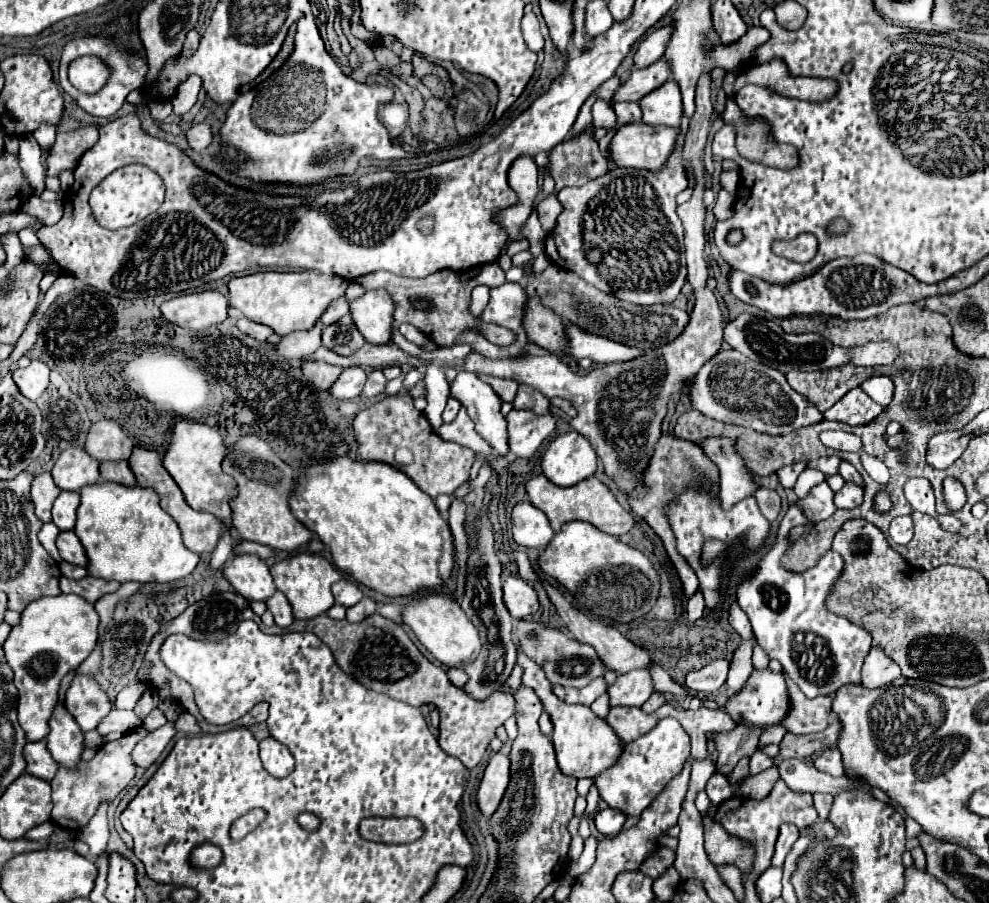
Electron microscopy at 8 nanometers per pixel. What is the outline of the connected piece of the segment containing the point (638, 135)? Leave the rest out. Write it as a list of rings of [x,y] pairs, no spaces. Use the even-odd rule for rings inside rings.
[[[631,123],[617,129],[609,143],[607,161],[611,167],[659,169],[675,147],[677,129],[665,125]]]

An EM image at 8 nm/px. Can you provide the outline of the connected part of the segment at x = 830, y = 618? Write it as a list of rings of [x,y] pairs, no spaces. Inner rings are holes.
[[[791,505],[783,517],[777,531],[777,543],[761,561],[759,571],[751,579],[745,579],[737,589],[737,603],[747,613],[751,627],[755,629],[753,633],[757,637],[757,643],[767,653],[767,657],[777,659],[783,665],[783,673],[789,675],[791,681],[795,681],[809,699],[813,699],[819,695],[835,695],[841,685],[861,685],[861,665],[865,661],[865,653],[871,649],[871,635],[863,627],[853,625],[849,619],[833,615],[823,607],[829,587],[835,583],[843,569],[843,559],[839,553],[827,551],[813,569],[807,569],[803,573],[785,571],[781,567],[781,557],[791,549],[789,531],[793,525],[809,525],[809,521],[795,505]],[[807,637],[821,639],[829,647],[829,653],[835,661],[835,667],[825,685],[809,681],[811,665],[805,651]]]

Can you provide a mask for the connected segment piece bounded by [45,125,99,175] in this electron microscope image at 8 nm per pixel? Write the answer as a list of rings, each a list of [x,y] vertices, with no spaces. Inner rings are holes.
[[[79,127],[69,133],[57,133],[57,141],[47,155],[49,175],[59,175],[63,169],[73,169],[81,155],[99,139],[97,127]]]

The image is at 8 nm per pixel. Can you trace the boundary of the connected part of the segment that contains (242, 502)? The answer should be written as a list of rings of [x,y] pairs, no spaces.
[[[241,435],[227,451],[223,469],[237,481],[239,493],[229,503],[233,511],[233,527],[237,529],[241,539],[269,545],[277,551],[297,551],[299,547],[307,547],[311,531],[305,529],[287,507],[287,497],[297,477],[297,471],[293,467],[281,461],[273,453],[273,449],[259,437]]]

